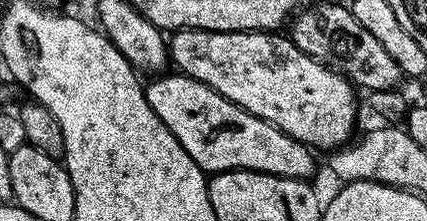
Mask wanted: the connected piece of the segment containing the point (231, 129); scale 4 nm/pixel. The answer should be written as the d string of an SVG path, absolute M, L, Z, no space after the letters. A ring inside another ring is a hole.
M161 73L144 84L147 105L155 109L155 117L171 129L171 133L187 149L187 153L206 173L219 171L258 171L288 179L308 180L313 171L314 152L295 137L283 133L275 125L247 113L239 105L227 101L215 89L195 81L189 75Z

